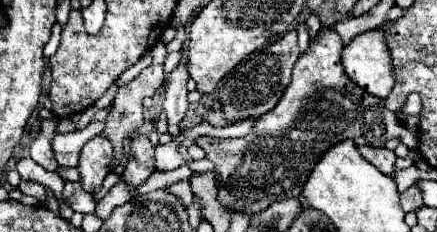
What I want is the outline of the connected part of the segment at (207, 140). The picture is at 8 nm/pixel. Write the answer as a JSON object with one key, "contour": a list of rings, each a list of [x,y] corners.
{"contour":[[[322,28],[320,34],[310,42],[308,50],[302,52],[298,62],[294,64],[292,70],[292,82],[282,94],[278,106],[270,112],[266,112],[258,122],[254,124],[252,132],[244,138],[212,138],[212,136],[200,136],[196,138],[196,146],[200,146],[206,152],[206,158],[216,166],[218,172],[218,202],[230,210],[230,212],[244,212],[248,216],[258,214],[260,210],[266,210],[272,202],[286,200],[286,198],[296,198],[300,196],[304,182],[318,162],[318,158],[332,148],[334,144],[352,138],[358,146],[372,146],[372,148],[382,148],[386,140],[390,138],[402,138],[402,142],[408,148],[416,148],[416,134],[406,130],[400,120],[396,118],[394,112],[386,110],[382,106],[382,100],[368,94],[362,90],[358,84],[354,84],[342,66],[342,40],[334,30]]]}

